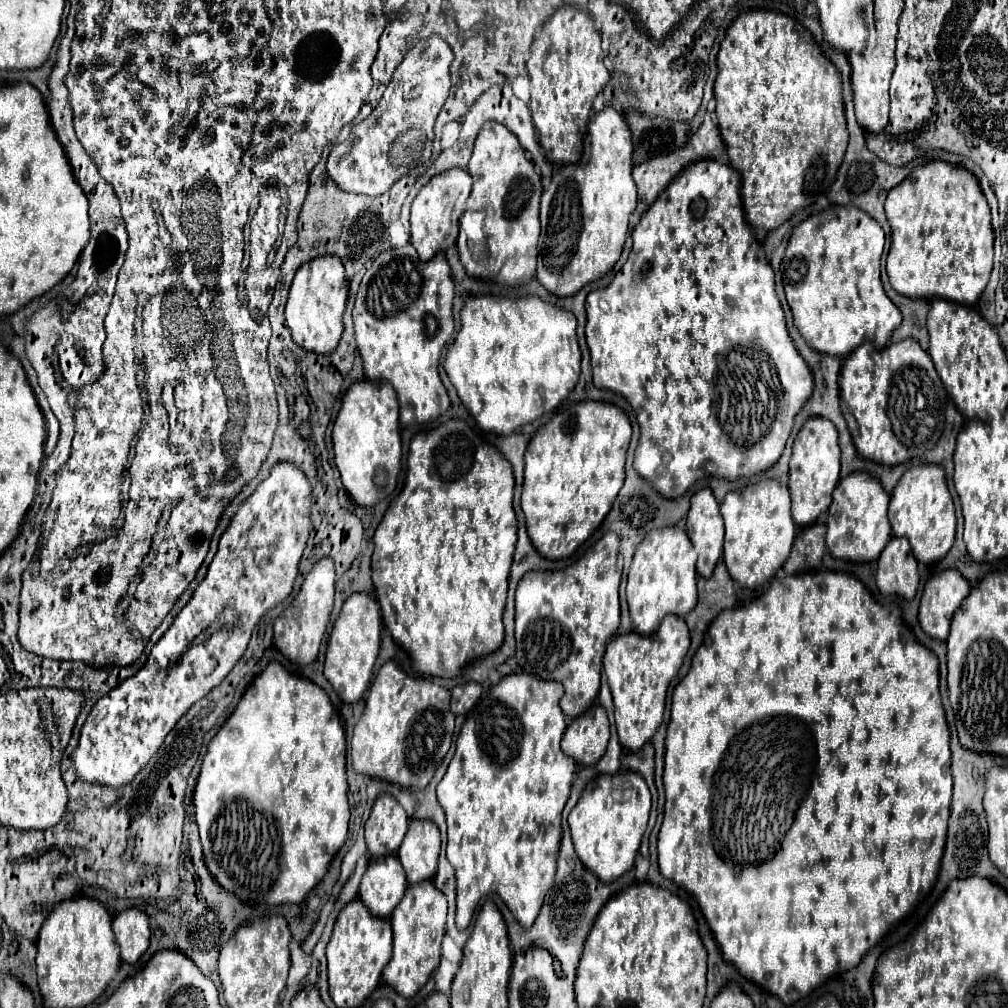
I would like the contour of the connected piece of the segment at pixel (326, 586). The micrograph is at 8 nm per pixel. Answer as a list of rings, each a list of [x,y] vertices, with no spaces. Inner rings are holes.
[[[322,558],[306,576],[298,596],[292,600],[292,608],[284,610],[274,622],[274,644],[276,648],[296,664],[310,664],[316,660],[320,642],[324,638],[332,604],[334,604],[334,562],[330,558]]]

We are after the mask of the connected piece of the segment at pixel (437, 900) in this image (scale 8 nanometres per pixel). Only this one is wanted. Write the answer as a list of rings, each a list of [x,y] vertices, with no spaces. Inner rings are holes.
[[[432,880],[410,884],[402,902],[396,906],[390,922],[394,930],[394,956],[382,972],[382,980],[396,988],[398,994],[414,996],[430,978],[440,962],[440,944],[446,924],[446,896],[434,886]]]

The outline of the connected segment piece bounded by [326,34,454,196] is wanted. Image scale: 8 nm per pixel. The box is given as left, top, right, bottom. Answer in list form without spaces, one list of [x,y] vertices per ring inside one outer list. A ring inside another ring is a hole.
[[[438,34],[416,42],[384,90],[384,96],[372,110],[370,118],[356,124],[344,144],[332,148],[326,168],[328,176],[346,192],[366,196],[384,194],[400,176],[416,162],[424,162],[432,152],[434,122],[450,94],[450,64],[454,60],[452,48]],[[424,154],[422,158],[414,158]]]

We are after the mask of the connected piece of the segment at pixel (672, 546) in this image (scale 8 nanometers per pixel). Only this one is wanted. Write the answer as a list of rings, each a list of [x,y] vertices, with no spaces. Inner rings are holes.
[[[666,526],[646,534],[634,552],[626,584],[634,630],[638,634],[652,634],[666,614],[686,616],[696,606],[696,580],[696,550],[682,528]]]

